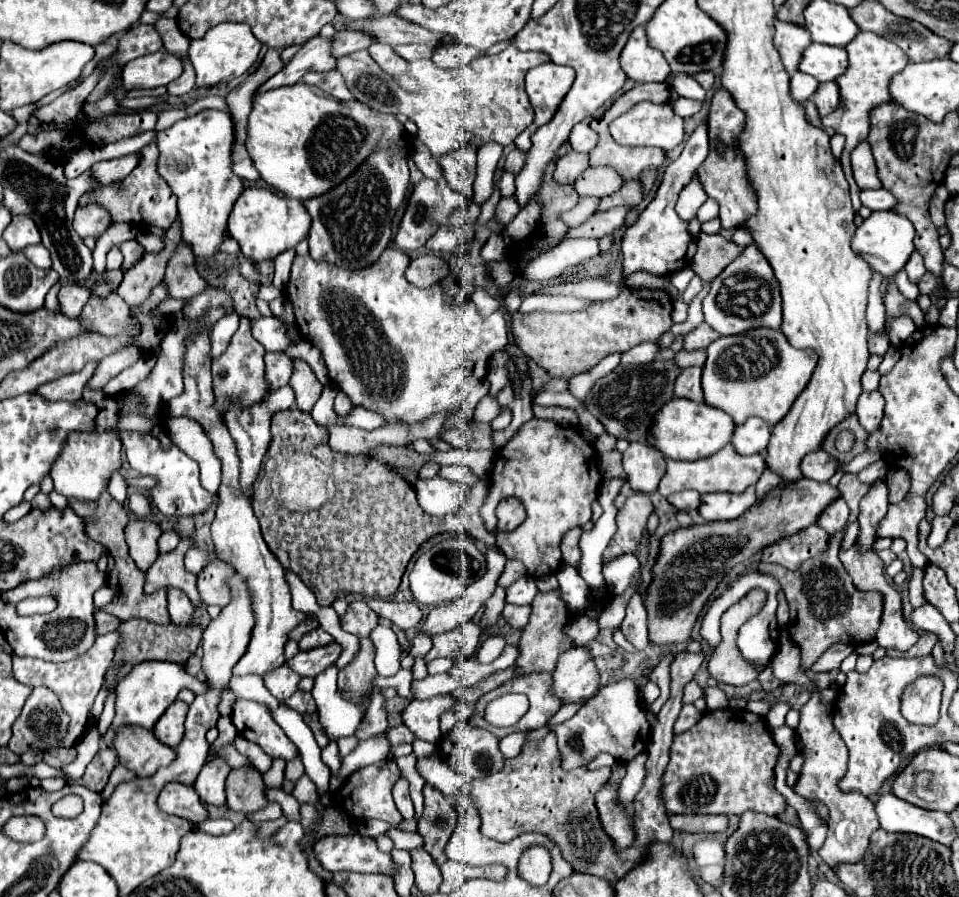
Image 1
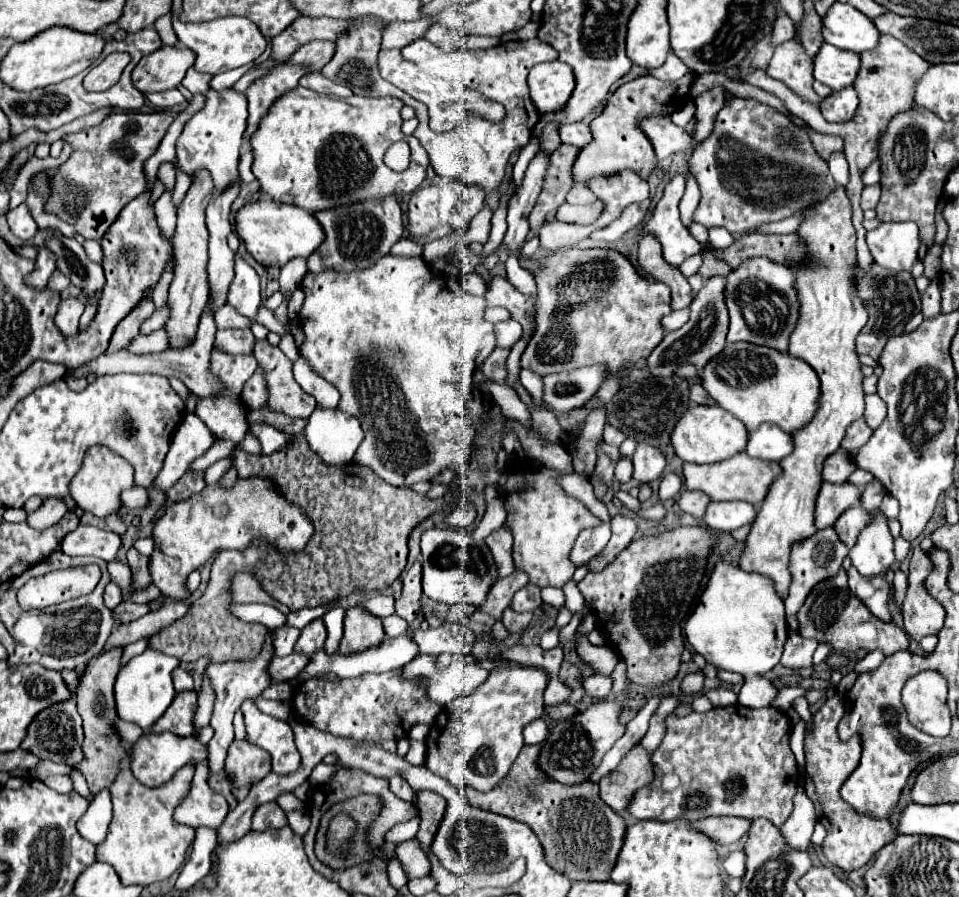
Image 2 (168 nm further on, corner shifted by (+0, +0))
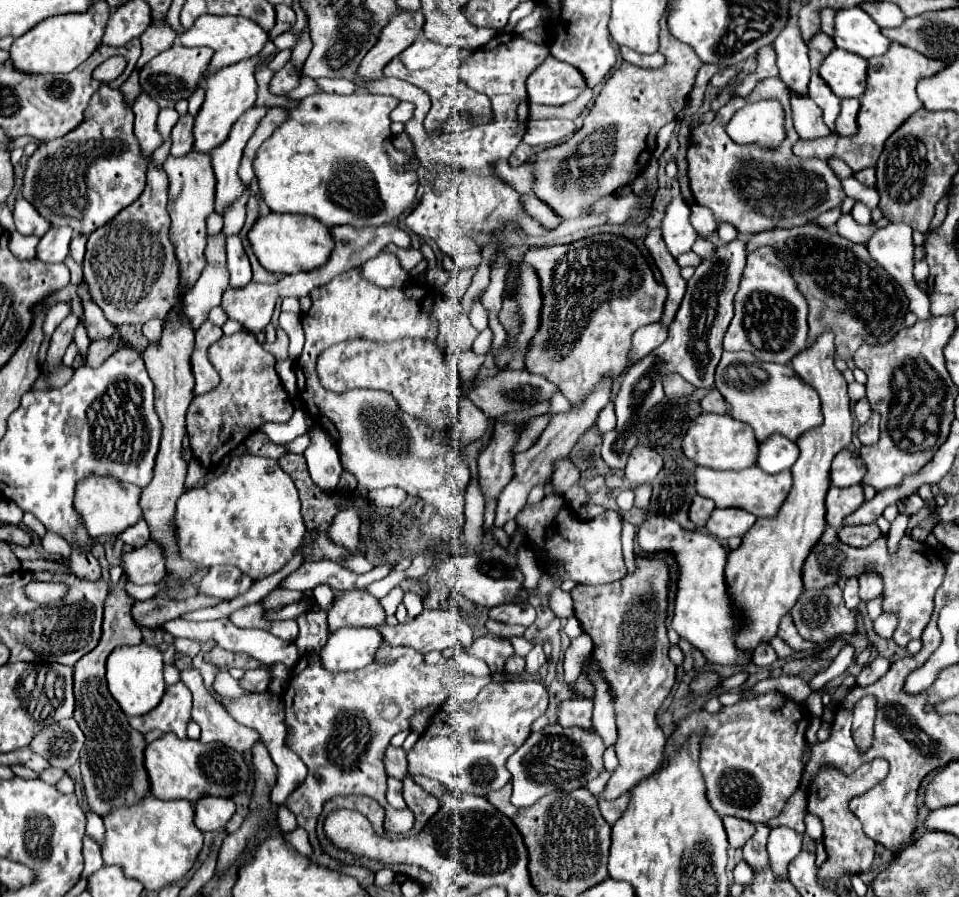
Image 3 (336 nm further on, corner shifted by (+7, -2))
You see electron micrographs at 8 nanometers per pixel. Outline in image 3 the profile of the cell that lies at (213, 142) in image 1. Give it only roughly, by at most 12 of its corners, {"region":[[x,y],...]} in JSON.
{"region":[[279,49],[219,69],[195,117],[195,149],[211,153],[255,105],[255,73]]}

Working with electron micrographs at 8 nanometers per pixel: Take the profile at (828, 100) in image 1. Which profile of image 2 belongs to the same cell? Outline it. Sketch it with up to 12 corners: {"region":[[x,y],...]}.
{"region":[[852,87],[834,91],[820,103],[826,121],[848,121],[858,107]]}

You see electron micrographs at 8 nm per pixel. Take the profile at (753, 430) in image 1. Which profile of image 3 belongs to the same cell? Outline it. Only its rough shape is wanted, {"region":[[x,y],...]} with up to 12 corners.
{"region":[[781,435],[759,445],[757,465],[767,473],[791,469],[799,447]]}

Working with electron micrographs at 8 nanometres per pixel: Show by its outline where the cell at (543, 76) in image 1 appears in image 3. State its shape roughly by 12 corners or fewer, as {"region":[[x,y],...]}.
{"region":[[553,55],[527,79],[529,101],[565,105],[587,83]]}

